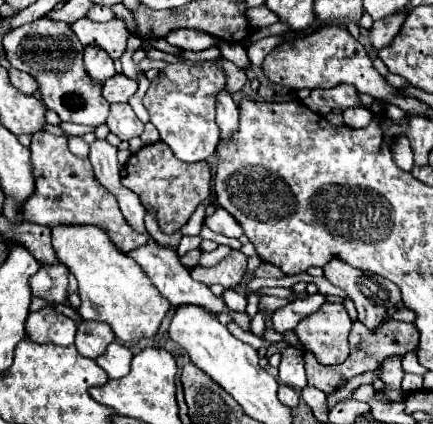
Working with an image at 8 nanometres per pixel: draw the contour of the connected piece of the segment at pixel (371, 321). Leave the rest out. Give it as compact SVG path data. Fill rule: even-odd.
M339 258L323 266L323 276L347 292L359 312L359 322L365 324L371 332L375 326L379 326L379 308L387 310L389 306L401 302L401 292L393 282L353 268Z

